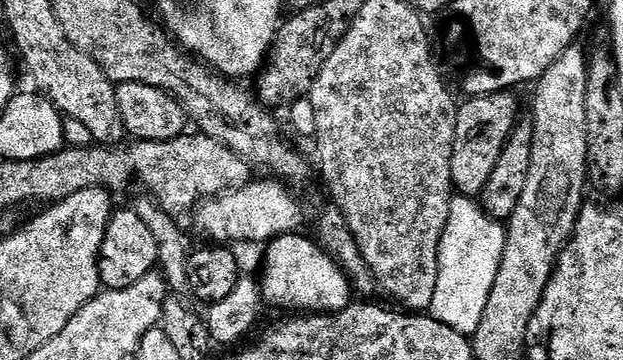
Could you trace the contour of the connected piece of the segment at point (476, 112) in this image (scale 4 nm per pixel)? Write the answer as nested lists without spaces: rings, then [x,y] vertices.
[[[513,92],[489,93],[463,100],[456,115],[456,135],[452,143],[452,183],[461,196],[477,198],[504,151],[514,123],[519,118],[518,101]]]

